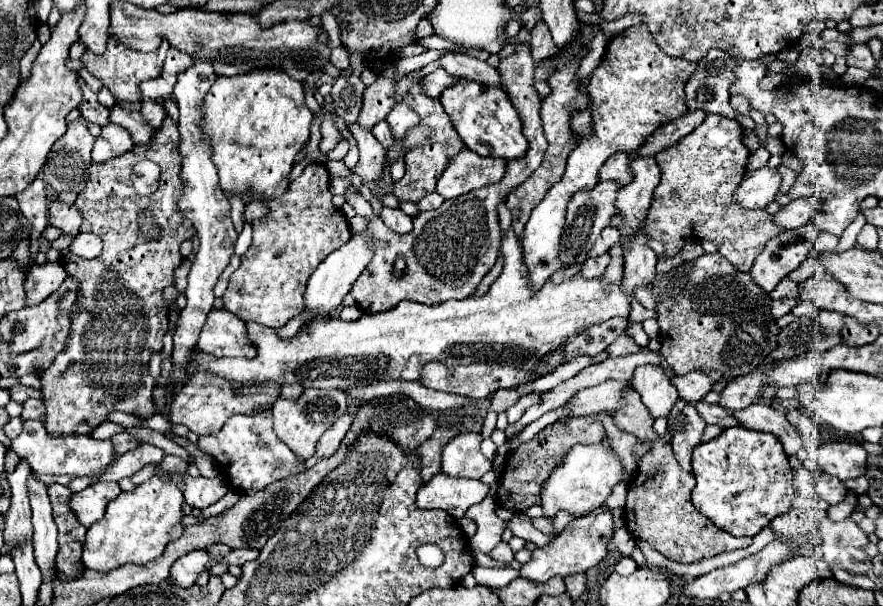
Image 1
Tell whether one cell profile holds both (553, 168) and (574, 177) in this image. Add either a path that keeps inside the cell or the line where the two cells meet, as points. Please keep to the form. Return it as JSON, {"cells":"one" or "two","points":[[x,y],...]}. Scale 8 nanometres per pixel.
{"cells":"two","points":[[520,237],[536,205],[539,205],[546,196],[546,193],[562,180],[568,157],[577,143],[576,136]]}

